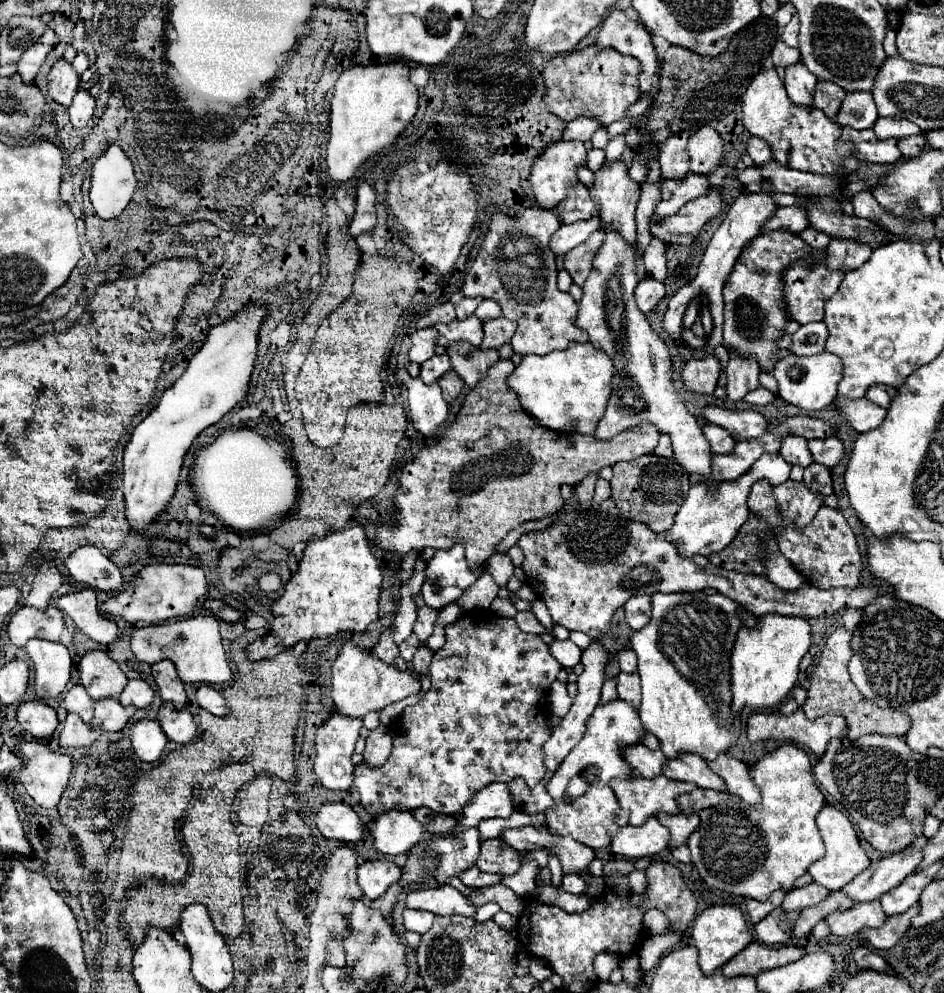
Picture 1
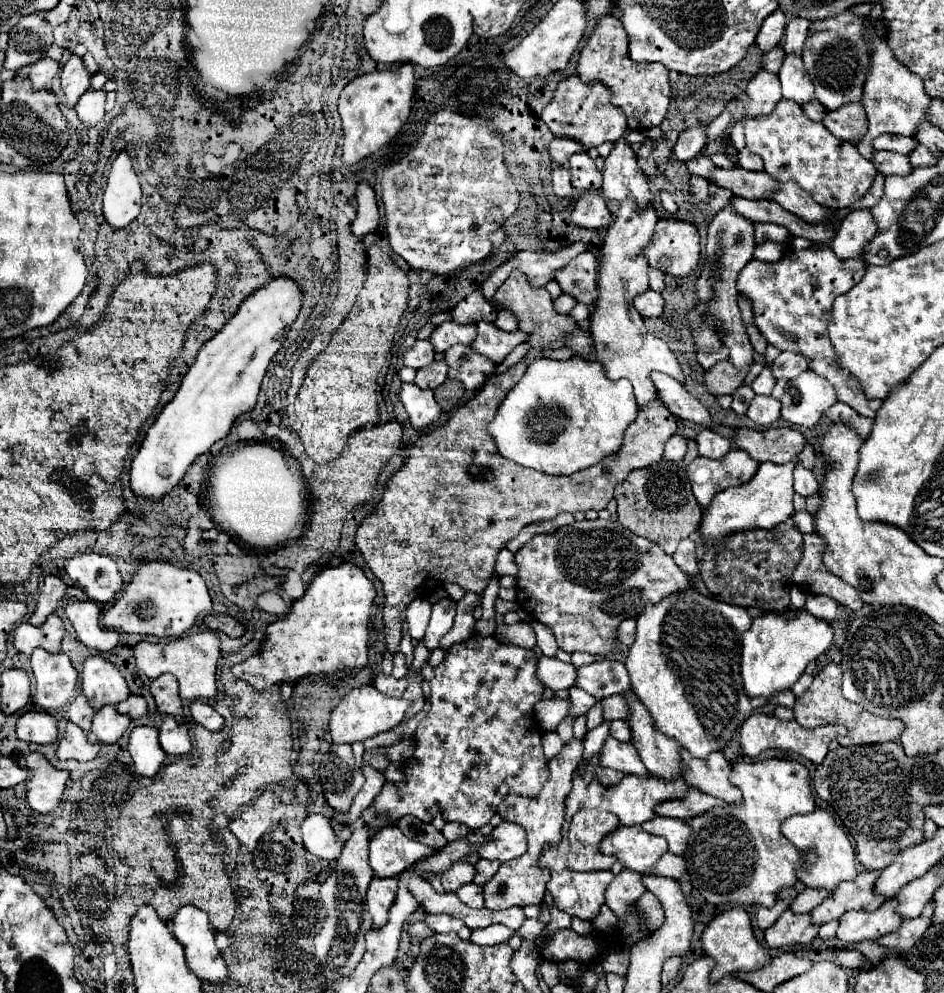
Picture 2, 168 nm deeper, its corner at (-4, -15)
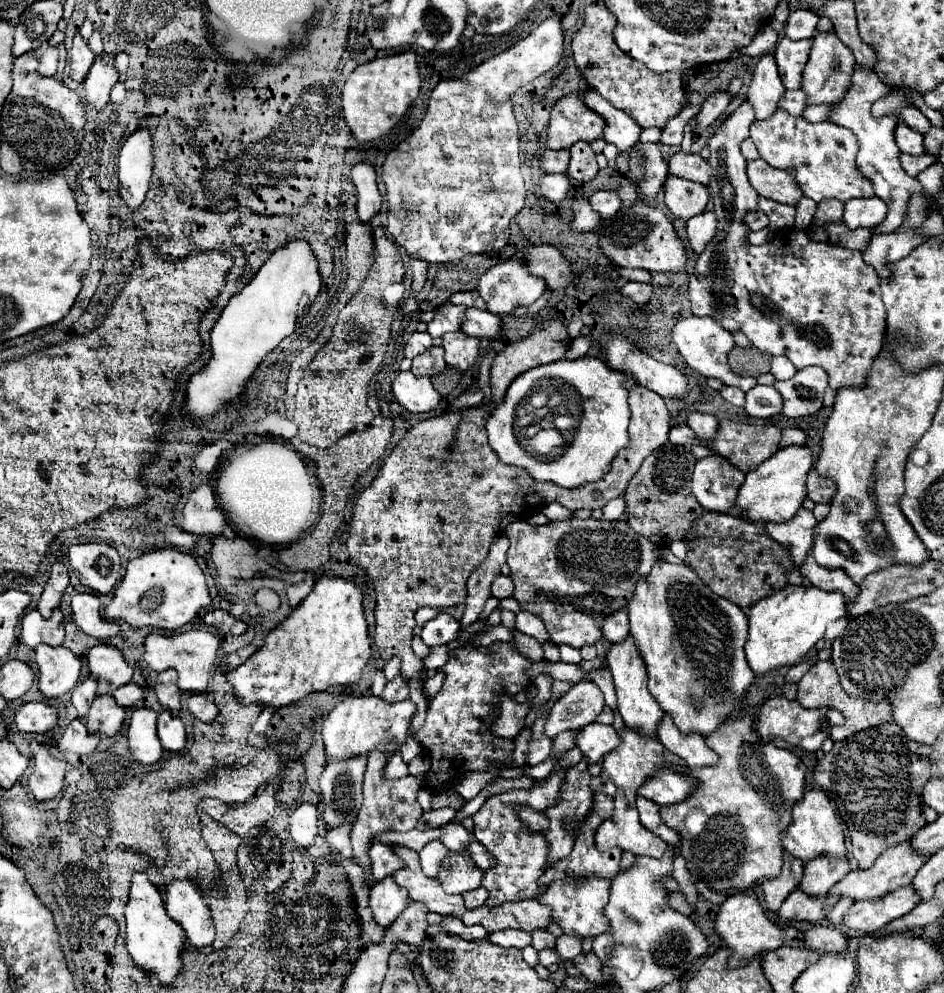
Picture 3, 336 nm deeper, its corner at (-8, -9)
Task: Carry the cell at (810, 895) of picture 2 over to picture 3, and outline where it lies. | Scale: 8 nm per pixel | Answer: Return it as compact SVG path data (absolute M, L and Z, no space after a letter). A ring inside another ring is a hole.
M817 857L805 865L801 889L809 897L823 897L827 891L851 871L851 863L833 857Z

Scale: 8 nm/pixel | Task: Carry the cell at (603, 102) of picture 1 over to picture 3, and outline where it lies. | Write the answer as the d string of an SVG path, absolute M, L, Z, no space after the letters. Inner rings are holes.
M583 91L571 93L555 103L545 145L549 149L569 149L577 141L593 143L603 137L603 129L605 121L583 105Z

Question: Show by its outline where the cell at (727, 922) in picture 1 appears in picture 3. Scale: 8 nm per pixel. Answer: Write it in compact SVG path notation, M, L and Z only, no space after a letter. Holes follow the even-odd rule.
M735 893L731 897L727 897L721 907L719 913L715 917L715 931L717 935L723 939L725 947L729 947L733 951L727 967L739 967L745 965L747 961L751 961L755 955L767 953L767 951L775 951L779 947L785 945L785 941L793 941L797 937L797 929L793 925L775 925L767 919L765 911L761 909L759 901L755 895L745 895L745 893Z

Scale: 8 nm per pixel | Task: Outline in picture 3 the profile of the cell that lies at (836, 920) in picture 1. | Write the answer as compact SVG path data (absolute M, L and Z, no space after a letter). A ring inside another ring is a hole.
M901 887L877 901L855 901L845 913L843 923L859 933L873 933L883 929L893 919L907 915L919 903L913 887Z

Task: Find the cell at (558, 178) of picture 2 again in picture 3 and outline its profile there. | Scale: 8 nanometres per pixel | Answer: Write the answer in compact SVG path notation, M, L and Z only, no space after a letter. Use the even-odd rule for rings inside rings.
M547 173L541 179L541 195L549 201L563 201L569 195L571 177L567 173Z

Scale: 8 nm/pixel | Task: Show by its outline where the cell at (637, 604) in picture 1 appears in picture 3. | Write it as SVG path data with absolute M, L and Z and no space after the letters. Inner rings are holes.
M625 609L609 615L603 621L603 637L609 639L611 643L617 643L617 641L623 641L629 637L629 617L627 617Z

